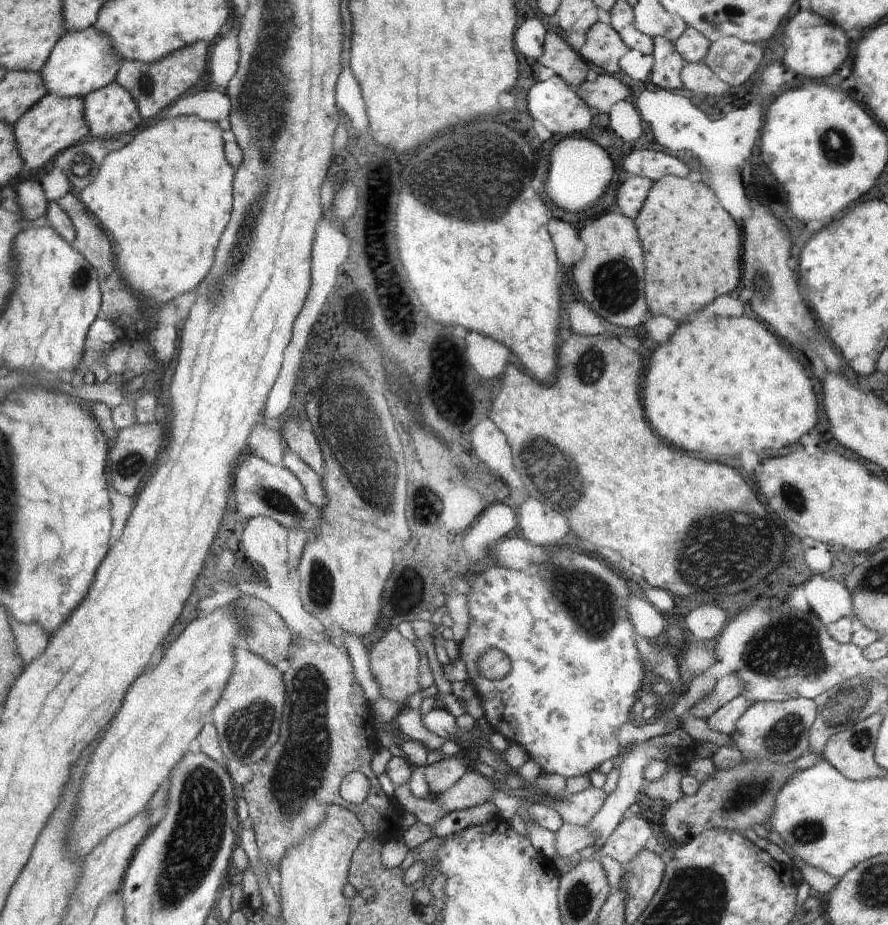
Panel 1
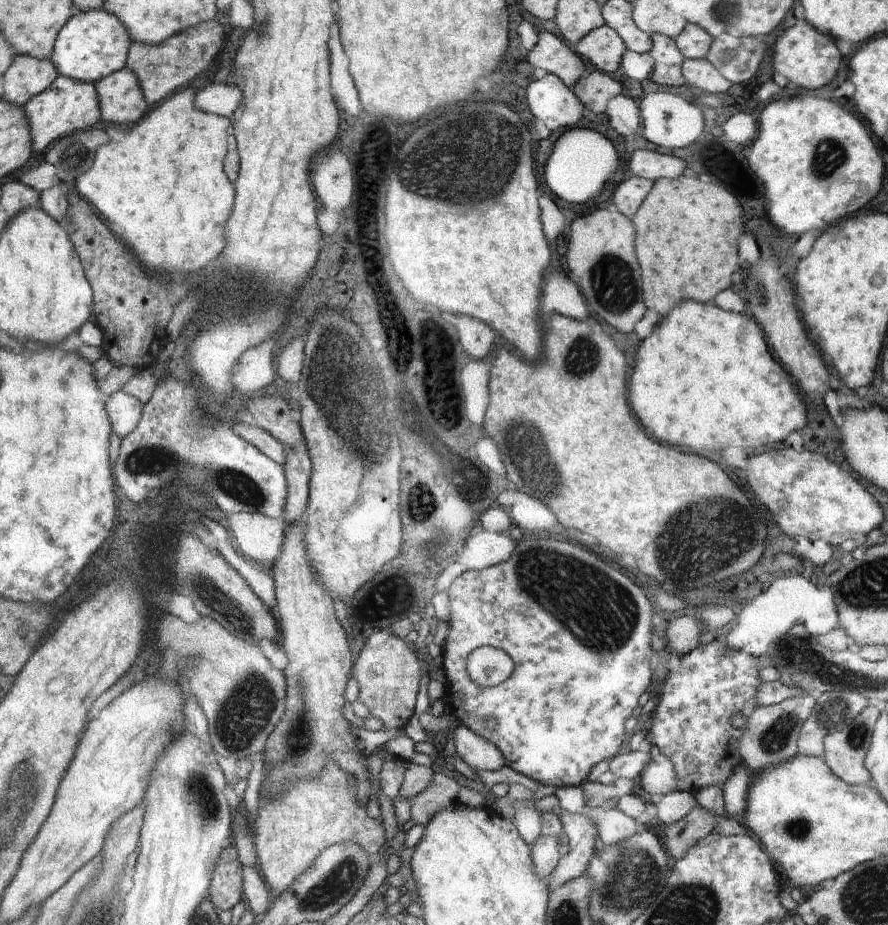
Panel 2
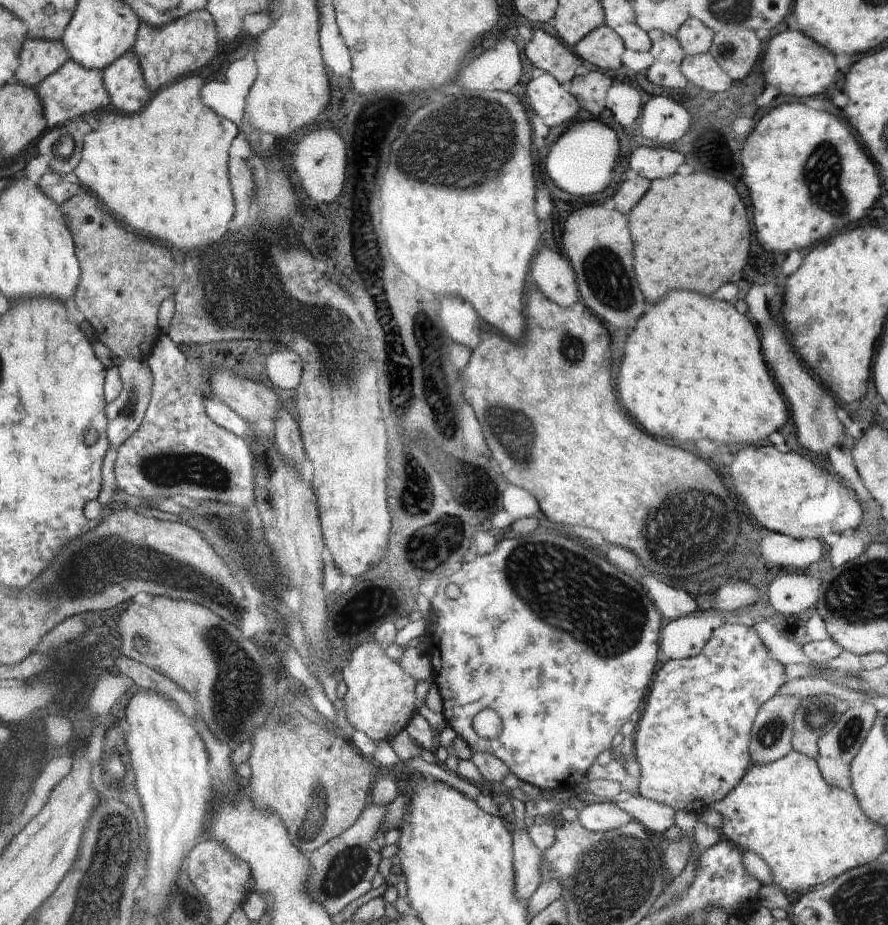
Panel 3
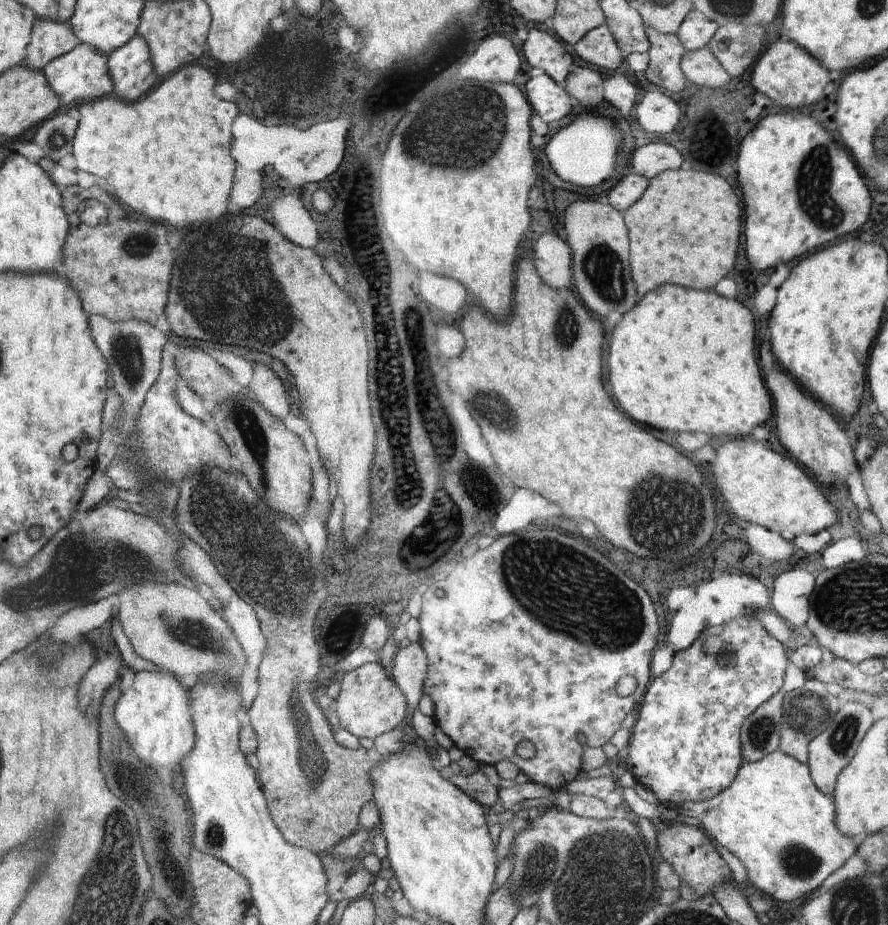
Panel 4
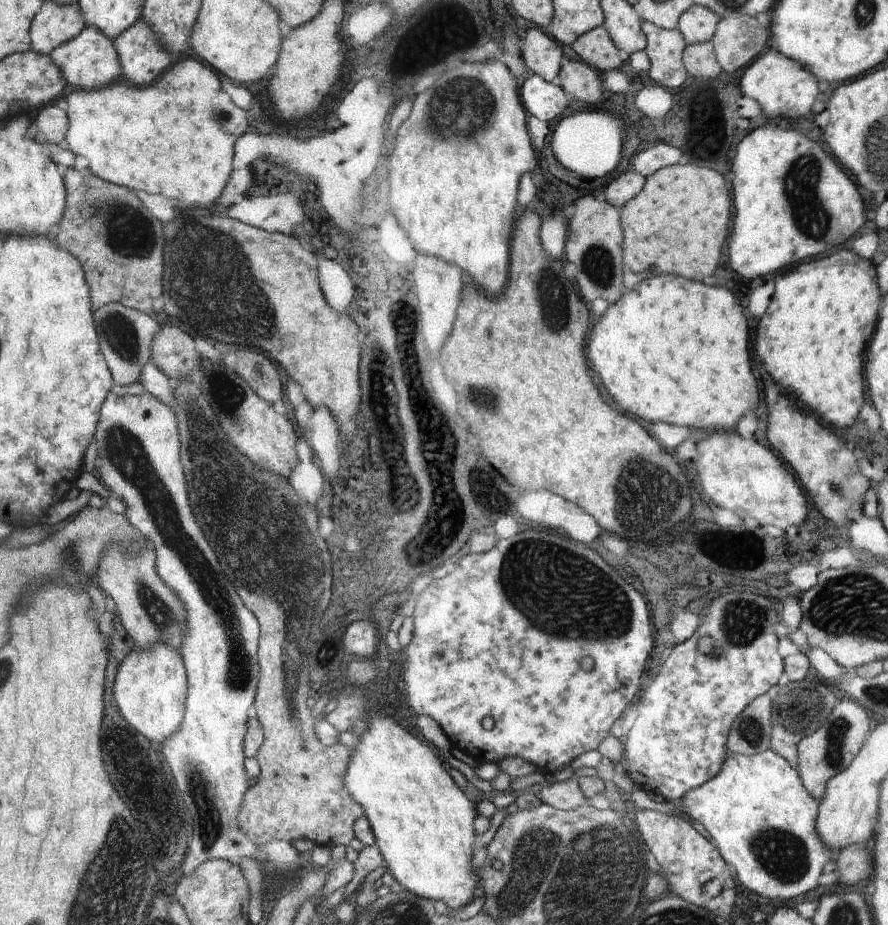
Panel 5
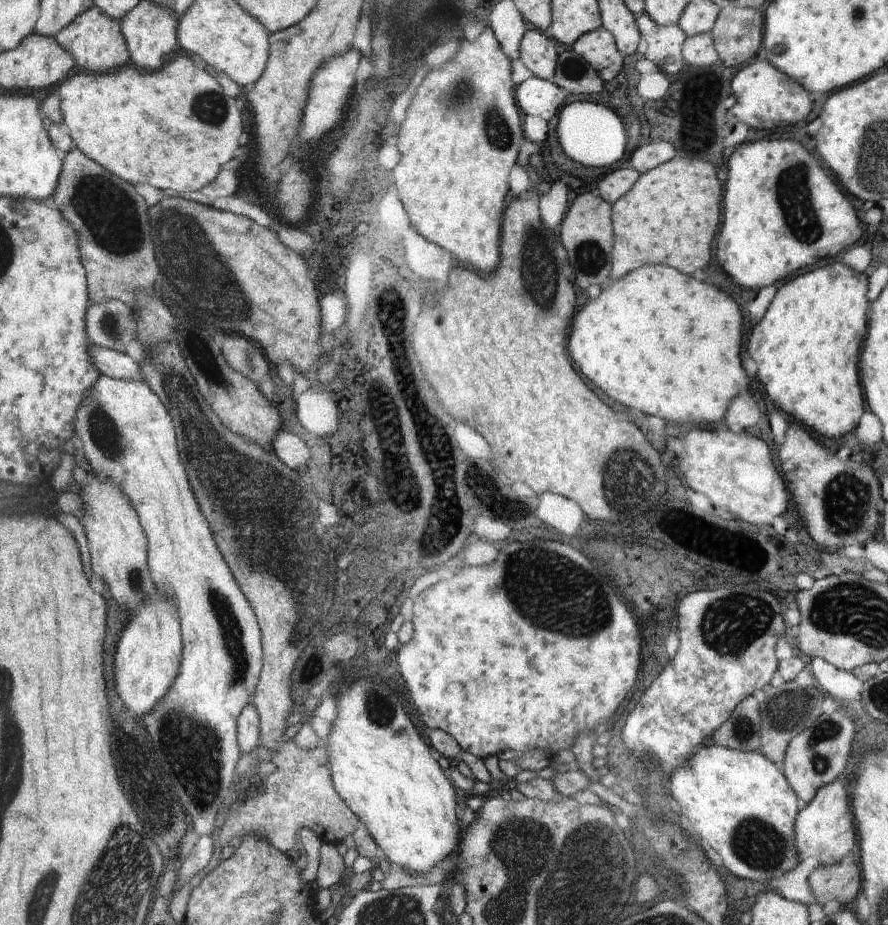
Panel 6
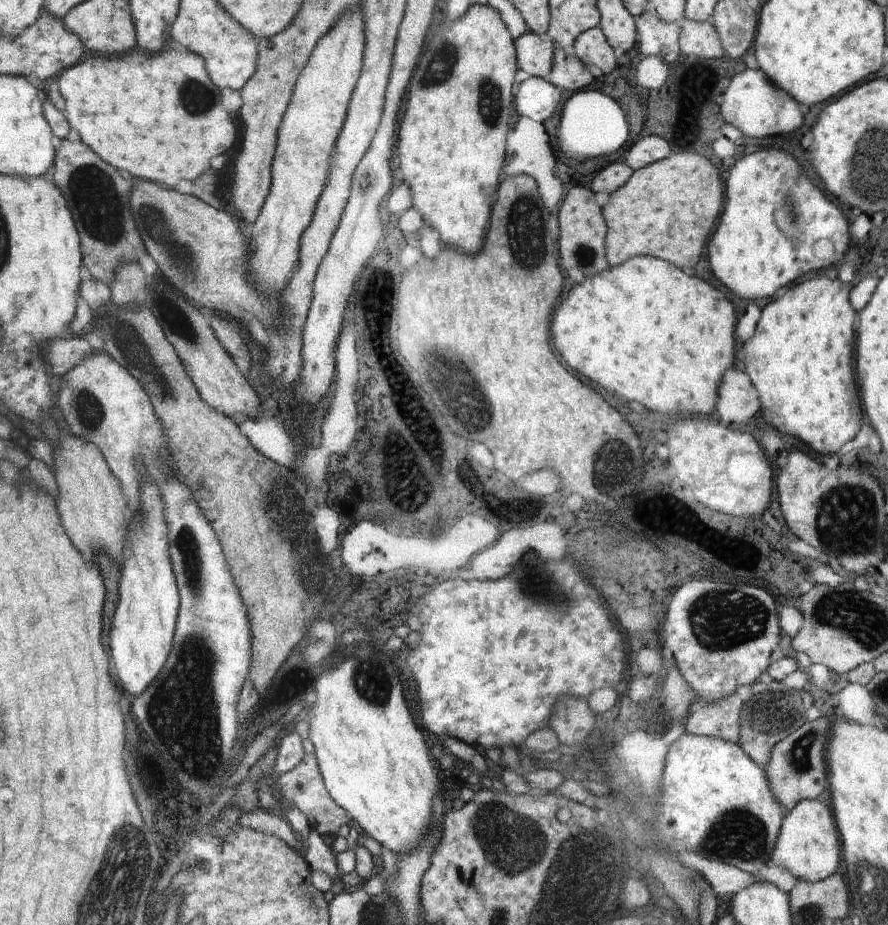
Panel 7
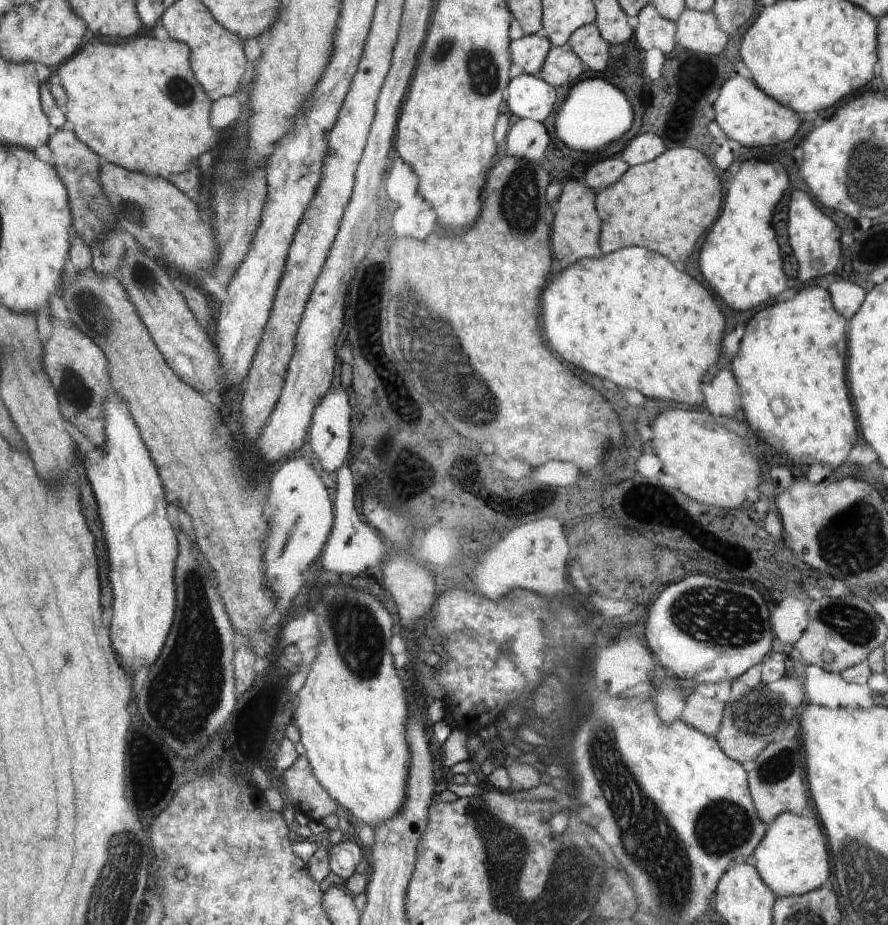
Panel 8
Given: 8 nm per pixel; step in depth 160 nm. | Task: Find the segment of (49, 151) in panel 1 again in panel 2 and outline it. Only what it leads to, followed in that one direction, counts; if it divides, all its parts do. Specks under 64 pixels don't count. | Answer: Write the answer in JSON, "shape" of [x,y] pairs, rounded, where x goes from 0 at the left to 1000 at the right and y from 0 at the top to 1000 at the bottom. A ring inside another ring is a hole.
{"shape":[[[66,82],[55,97],[43,102],[36,109],[29,110],[27,119],[29,128],[33,128],[34,143],[38,145],[38,158],[43,165],[50,164],[48,162],[56,155],[77,147],[81,143],[99,141],[113,135],[114,131],[114,115],[106,92],[79,86],[74,82]]]}

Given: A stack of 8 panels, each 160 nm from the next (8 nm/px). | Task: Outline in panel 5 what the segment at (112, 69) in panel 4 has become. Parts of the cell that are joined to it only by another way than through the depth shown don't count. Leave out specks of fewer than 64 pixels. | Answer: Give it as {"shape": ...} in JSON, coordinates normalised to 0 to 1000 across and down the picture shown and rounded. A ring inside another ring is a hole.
{"shape":[[[155,22],[127,46],[140,71],[139,85],[155,94],[177,88],[196,69],[195,58],[182,52],[162,22]]]}

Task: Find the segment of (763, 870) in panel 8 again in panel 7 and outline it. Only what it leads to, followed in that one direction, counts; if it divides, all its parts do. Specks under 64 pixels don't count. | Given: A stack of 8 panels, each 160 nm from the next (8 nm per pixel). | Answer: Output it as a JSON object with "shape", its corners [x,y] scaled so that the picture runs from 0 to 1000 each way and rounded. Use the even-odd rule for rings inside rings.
{"shape":[[[930,861],[900,867],[881,885],[877,901],[864,930],[866,937],[881,937],[901,952],[920,955],[937,947],[946,934],[945,899]]]}

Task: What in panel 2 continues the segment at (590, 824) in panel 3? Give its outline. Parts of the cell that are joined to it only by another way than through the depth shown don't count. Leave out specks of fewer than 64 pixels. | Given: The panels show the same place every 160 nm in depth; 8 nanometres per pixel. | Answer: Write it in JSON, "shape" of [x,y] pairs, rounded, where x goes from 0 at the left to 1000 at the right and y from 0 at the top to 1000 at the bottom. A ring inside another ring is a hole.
{"shape":[[[659,869],[655,874],[651,874],[651,878],[658,882],[664,882],[680,915],[691,915],[698,908],[703,910],[703,906],[716,902],[721,894],[718,889],[693,874],[687,876],[682,876],[680,871],[662,874]]]}

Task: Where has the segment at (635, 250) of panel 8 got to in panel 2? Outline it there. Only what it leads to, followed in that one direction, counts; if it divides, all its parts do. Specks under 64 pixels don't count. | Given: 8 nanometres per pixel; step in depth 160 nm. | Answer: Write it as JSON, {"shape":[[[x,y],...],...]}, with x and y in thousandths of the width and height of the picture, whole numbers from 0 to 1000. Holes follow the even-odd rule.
{"shape":[[[770,324],[766,329],[761,329],[755,339],[750,339],[734,357],[734,361],[723,368],[718,381],[716,381],[716,389],[714,389],[714,398],[709,404],[708,430],[709,441],[712,445],[718,450],[718,454],[723,456],[723,461],[727,463],[730,469],[739,471],[743,478],[750,480],[764,480],[764,482],[773,482],[773,484],[784,484],[784,486],[800,486],[800,489],[809,489],[815,482],[831,482],[831,484],[858,484],[858,482],[867,482],[872,478],[878,478],[881,474],[885,474],[890,467],[901,465],[908,458],[908,439],[903,435],[903,428],[899,424],[899,417],[894,413],[890,413],[887,404],[883,402],[883,398],[869,387],[865,372],[860,368],[858,357],[854,355],[854,350],[849,348],[849,344],[842,344],[838,339],[827,339],[827,337],[818,337],[804,329],[788,329],[782,324]]]}

